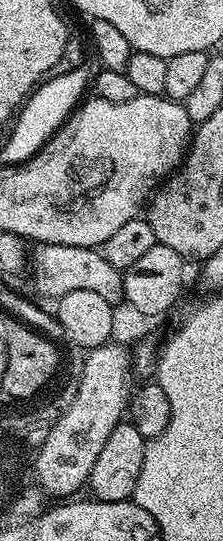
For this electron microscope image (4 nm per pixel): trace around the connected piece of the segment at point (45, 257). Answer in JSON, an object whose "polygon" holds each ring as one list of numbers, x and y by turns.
{"polygon":[[37,244,35,250,37,253,32,253,31,256,31,272,33,268,33,280,37,283,37,288,41,292,46,292,47,295,53,296,52,298,60,298,63,294,71,294,71,290,91,290,94,294,100,294,108,304,117,306,124,301,125,295,123,294,123,272,122,269,111,266,111,262,107,262,107,258,103,258,101,251,95,248,84,248,83,246,63,246,62,244]]}

